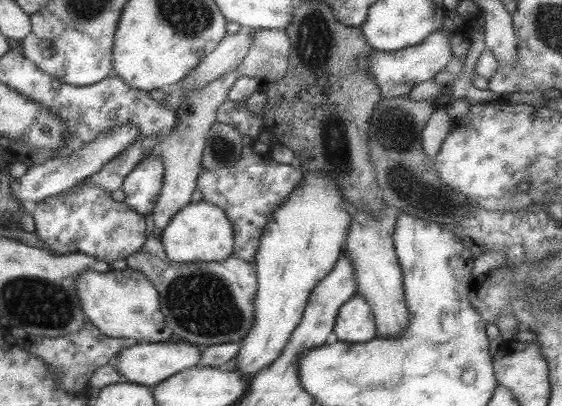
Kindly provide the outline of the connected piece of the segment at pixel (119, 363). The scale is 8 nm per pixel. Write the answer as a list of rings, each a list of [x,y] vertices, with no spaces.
[[[171,340],[161,343],[134,342],[117,353],[112,365],[125,381],[153,388],[176,372],[198,366],[199,359],[201,359],[201,348],[181,340],[175,343]]]

